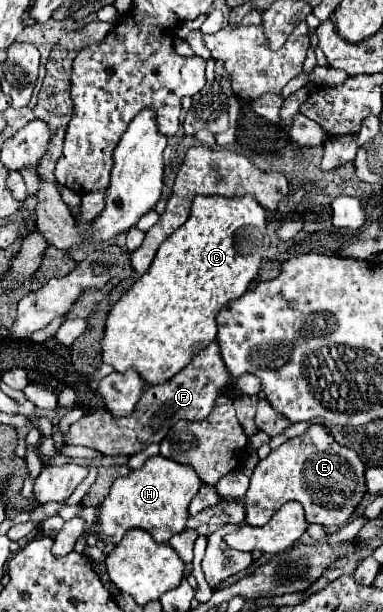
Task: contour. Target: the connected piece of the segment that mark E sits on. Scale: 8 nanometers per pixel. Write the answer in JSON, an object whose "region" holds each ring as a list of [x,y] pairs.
{"region":[[[312,425],[304,437],[288,439],[256,465],[244,497],[246,523],[254,527],[266,525],[284,503],[300,501],[310,523],[344,525],[364,497],[364,489],[364,463],[358,453],[338,445],[324,427]]]}

